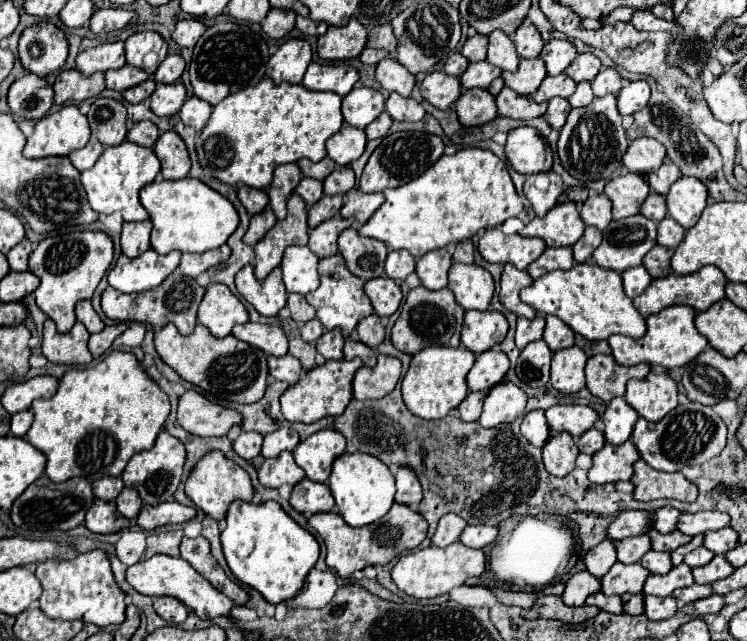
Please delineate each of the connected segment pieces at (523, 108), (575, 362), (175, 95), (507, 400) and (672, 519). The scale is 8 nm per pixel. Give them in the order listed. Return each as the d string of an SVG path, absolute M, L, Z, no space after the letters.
M503 88L501 94L495 98L497 100L497 108L499 108L499 116L503 118L519 118L519 120L529 120L529 118L537 118L543 116L547 110L547 104L537 104L533 102L531 96L521 96L517 92L513 92L511 88Z
M571 346L553 354L551 360L551 384L563 394L575 394L585 386L585 362L587 356L581 348Z
M181 82L157 86L155 92L151 94L151 110L157 116L171 116L181 110L185 100L187 100L187 92Z
M501 382L489 390L479 424L485 428L493 428L505 422L513 422L523 414L525 402L527 396L519 386L515 386L513 382Z
M671 506L659 508L659 510L655 510L653 516L651 516L651 528L657 530L657 532L661 532L661 534L669 534L669 532L675 530L675 522L677 522L679 514L681 514L681 512L677 512L677 510L671 508Z

